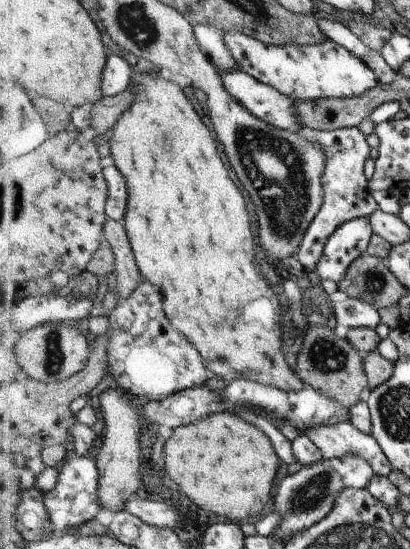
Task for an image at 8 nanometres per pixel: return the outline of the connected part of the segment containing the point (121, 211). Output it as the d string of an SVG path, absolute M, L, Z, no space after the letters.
M114 158L104 160L105 174L111 189L107 212L110 219L123 221L129 210L129 184L119 172Z

